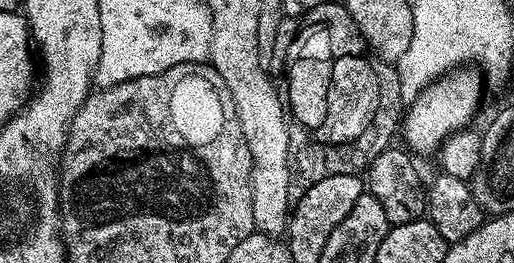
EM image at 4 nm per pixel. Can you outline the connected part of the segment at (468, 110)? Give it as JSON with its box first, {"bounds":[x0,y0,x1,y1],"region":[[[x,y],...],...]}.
{"bounds":[403,66,485,156],"region":[[[460,66],[423,89],[408,107],[411,109],[408,112],[406,109],[405,112],[403,127],[405,126],[408,144],[406,147],[412,153],[420,152],[423,156],[429,155],[430,152],[431,155],[438,153],[447,136],[452,136],[472,123],[471,119],[483,100],[483,88],[485,89],[484,77],[474,67]]]}

